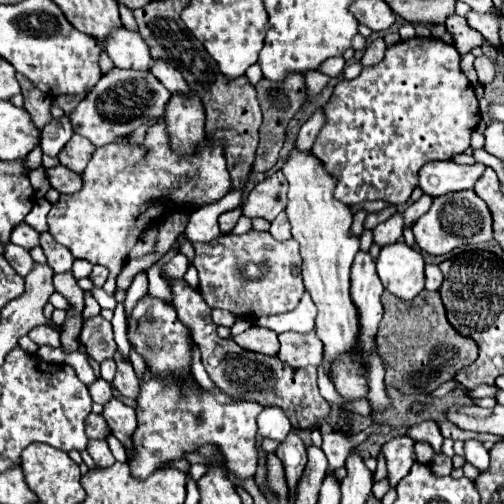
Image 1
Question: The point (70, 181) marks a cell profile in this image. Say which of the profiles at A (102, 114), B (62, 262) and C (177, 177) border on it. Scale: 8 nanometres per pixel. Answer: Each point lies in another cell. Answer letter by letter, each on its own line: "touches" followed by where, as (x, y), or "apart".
A: apart
B: apart
C: touches (76, 191)

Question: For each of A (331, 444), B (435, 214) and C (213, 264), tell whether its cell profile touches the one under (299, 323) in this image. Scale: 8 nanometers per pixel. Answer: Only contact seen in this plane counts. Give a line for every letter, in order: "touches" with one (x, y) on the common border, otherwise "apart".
A: apart
B: apart
C: touches (282, 313)

